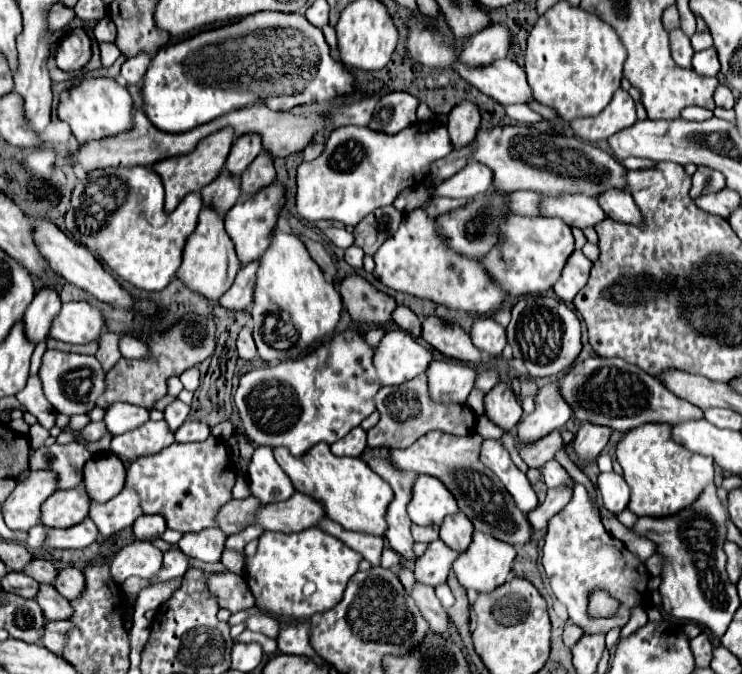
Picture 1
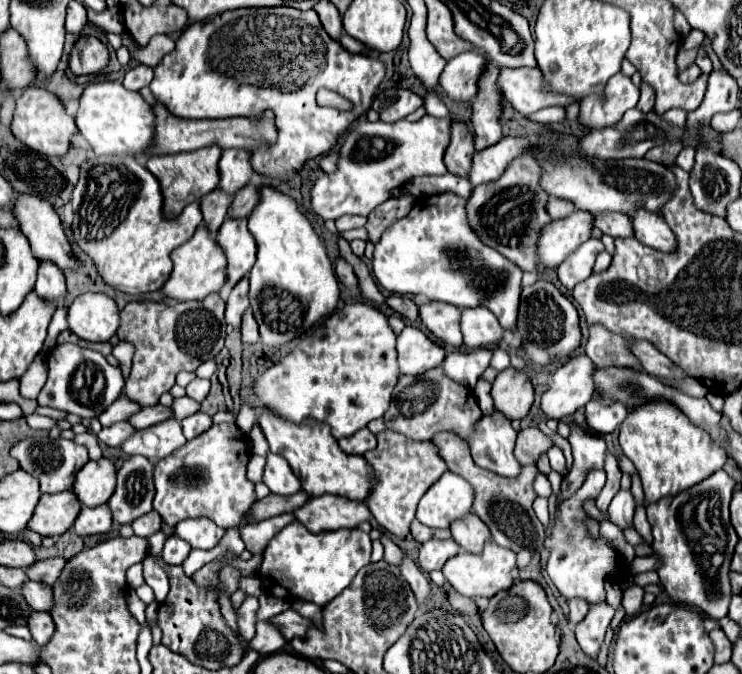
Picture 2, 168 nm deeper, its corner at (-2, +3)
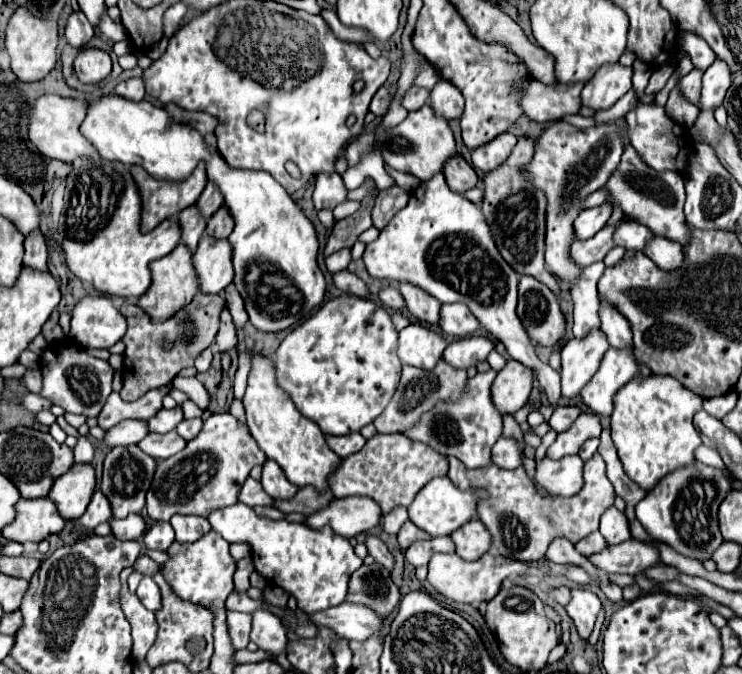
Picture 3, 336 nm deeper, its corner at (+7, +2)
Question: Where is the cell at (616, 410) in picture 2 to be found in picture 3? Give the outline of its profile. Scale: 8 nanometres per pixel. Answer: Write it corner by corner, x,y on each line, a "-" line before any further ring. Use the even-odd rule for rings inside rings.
609,347
605,357
601,359
599,371
591,377
589,385
581,389
585,407
599,417
609,417
613,413
613,395
637,373
639,369
631,349

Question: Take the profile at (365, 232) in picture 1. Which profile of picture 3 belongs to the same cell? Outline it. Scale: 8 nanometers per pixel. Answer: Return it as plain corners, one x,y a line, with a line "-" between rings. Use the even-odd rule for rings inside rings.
397,185
379,191
373,213
371,213
373,225
377,229
383,229
391,221
391,217
407,205
407,201
409,201
409,193

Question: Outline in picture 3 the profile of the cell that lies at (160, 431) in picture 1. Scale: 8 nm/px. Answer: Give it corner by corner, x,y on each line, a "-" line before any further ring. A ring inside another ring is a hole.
169,431
169,433
165,433
165,435
149,433
149,435
139,443
139,447
141,447
147,455
151,455
151,457
155,457
155,459
167,459
167,457
179,453
181,449
185,449
185,445
187,445
187,443
183,441
183,437
179,437
175,431

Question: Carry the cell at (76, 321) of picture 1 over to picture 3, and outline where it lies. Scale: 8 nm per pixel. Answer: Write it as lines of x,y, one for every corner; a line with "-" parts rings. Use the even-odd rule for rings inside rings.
83,297
71,319
69,339
85,349
109,349
123,339
127,321
109,297

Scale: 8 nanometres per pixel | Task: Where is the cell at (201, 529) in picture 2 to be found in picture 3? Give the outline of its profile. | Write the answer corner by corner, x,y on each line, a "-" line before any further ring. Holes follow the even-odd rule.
175,515
171,519
171,525
175,529
175,539
179,543
193,543
199,537
203,537
207,531
211,531
209,521
197,515

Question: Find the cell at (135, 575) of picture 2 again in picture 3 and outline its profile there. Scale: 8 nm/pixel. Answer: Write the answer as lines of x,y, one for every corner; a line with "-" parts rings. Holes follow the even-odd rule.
141,555
141,557
135,561
135,571
143,573
143,575
147,575
147,577
153,577
153,573
157,573
157,569
159,569
159,565
157,565
153,559
149,559
147,555

